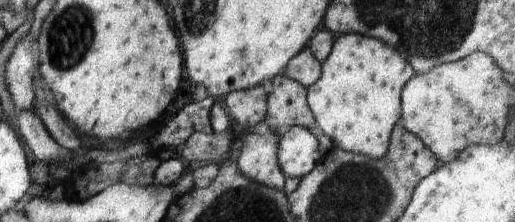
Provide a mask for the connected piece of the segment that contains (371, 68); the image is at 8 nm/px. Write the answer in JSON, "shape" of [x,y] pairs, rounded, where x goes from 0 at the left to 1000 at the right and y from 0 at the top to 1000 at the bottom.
{"shape":[[[668,153],[650,185],[643,243],[625,288],[619,360],[596,396],[594,455],[614,563],[625,604],[639,617],[647,658],[674,685],[709,698],[720,716],[742,716],[753,680],[767,563],[781,541],[779,401],[802,347],[798,293],[759,212],[732,176],[697,153]]]}

